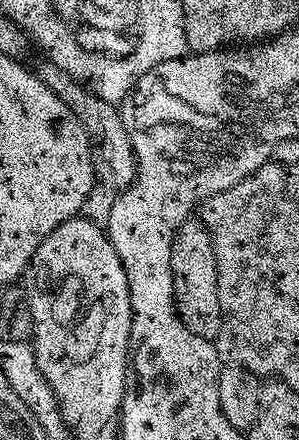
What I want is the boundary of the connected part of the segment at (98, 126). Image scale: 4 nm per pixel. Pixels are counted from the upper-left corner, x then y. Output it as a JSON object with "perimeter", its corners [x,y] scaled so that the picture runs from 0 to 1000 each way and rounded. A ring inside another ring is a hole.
{"perimeter":[[[194,136],[144,139],[130,150],[114,150],[110,164],[137,180],[137,189],[151,189],[151,198],[164,198],[164,207],[177,207],[177,216],[191,216],[191,225],[204,225],[204,234],[217,234],[217,243],[231,243],[231,252],[244,252],[244,261],[258,261],[284,289],[321,414],[381,434],[408,434],[448,416],[452,345],[418,298],[401,241],[381,230],[338,225],[338,216],[311,216],[311,207],[221,166],[197,150]]]}

